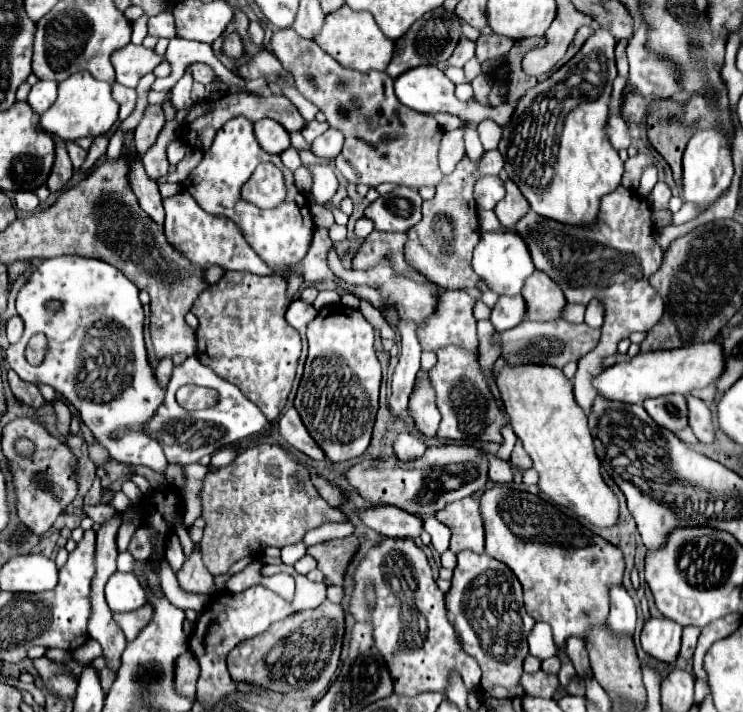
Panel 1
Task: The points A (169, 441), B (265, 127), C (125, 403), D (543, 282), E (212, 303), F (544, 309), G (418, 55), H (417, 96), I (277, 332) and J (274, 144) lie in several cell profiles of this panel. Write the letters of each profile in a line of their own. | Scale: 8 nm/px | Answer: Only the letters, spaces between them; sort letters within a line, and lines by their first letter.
A
B J
C
D F
E I
G
H

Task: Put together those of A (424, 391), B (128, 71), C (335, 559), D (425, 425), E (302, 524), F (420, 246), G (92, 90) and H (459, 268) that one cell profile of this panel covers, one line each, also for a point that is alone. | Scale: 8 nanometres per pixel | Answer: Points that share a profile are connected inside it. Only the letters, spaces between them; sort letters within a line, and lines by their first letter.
A D
B
C
E
F H
G

